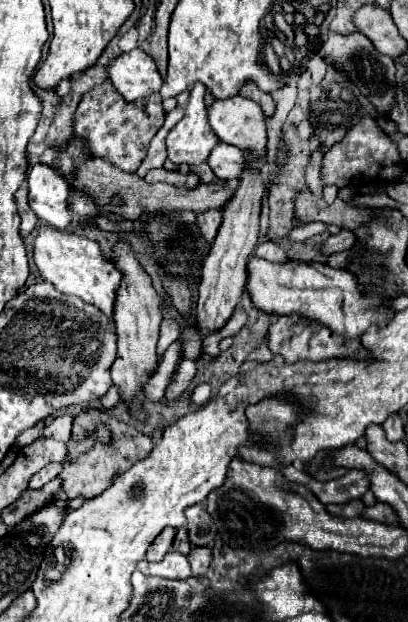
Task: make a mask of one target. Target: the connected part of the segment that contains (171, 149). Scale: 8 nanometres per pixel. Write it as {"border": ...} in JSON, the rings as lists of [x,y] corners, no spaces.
{"border":[[[204,84],[192,86],[184,118],[166,136],[168,158],[174,164],[202,164],[218,144],[218,136],[208,126],[204,94]]]}

